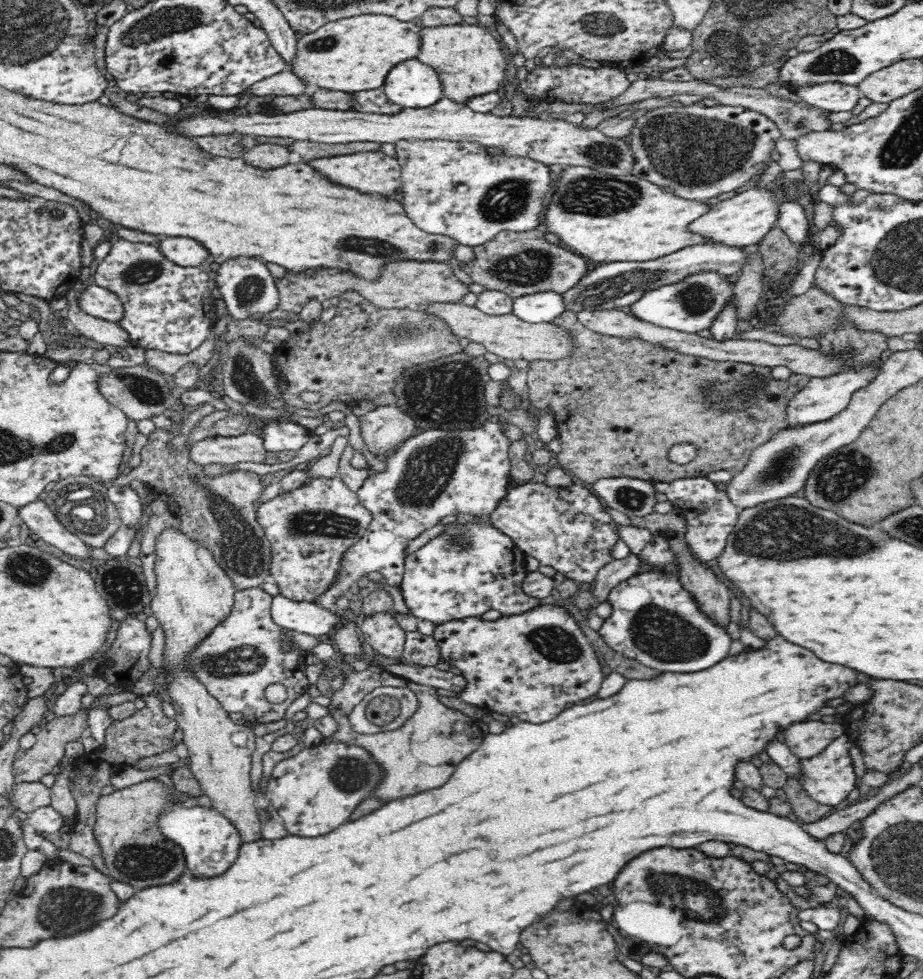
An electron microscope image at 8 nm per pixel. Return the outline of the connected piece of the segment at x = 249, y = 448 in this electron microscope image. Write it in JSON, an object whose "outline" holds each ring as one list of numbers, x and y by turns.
{"outline":[[262,435,213,436,195,442,189,448,188,458,194,464,205,467,211,464,236,465,239,462,262,464,266,450]]}

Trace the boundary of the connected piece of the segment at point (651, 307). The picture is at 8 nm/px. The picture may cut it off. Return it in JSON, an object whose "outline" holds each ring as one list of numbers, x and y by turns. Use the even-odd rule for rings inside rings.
{"outline":[[700,272,686,280,650,290,629,307,633,316,643,321,686,333,699,333,708,330,730,302,733,302,733,285,715,272]]}

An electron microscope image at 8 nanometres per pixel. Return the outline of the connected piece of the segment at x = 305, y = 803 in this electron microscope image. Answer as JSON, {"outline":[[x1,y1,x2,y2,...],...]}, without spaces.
{"outline":[[324,740,319,745,303,748,291,758,284,758,274,766,266,788,266,798,270,804,270,813,283,821,288,834,302,838,318,838,330,834,334,828,348,822,358,804,370,798,386,778,382,763,362,745,346,743,346,741]]}

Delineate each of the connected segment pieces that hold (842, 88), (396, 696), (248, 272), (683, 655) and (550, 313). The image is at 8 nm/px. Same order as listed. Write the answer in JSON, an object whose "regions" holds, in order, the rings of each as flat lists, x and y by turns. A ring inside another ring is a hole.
{"regions":[[[842,82,806,83,792,91,805,103,832,112,850,112,860,98,857,85]],[[408,687,370,689,362,702,350,712,350,724,362,734,396,730,415,713,418,703,416,693]],[[238,256,220,263,216,270,215,285,218,286,221,299,226,303,229,316,234,321,260,320,262,316,274,312,280,304,280,291,276,285,276,277,268,270,268,264,256,256]],[[646,568,612,588,608,595,612,613,599,633,612,650,634,658,658,672,700,672,730,654,732,638,726,626,706,615,698,599,682,585,675,569],[658,652,666,658,658,660]],[[549,290,514,300,514,315,533,323,553,322,562,312,566,312,564,295,558,291]]]}

